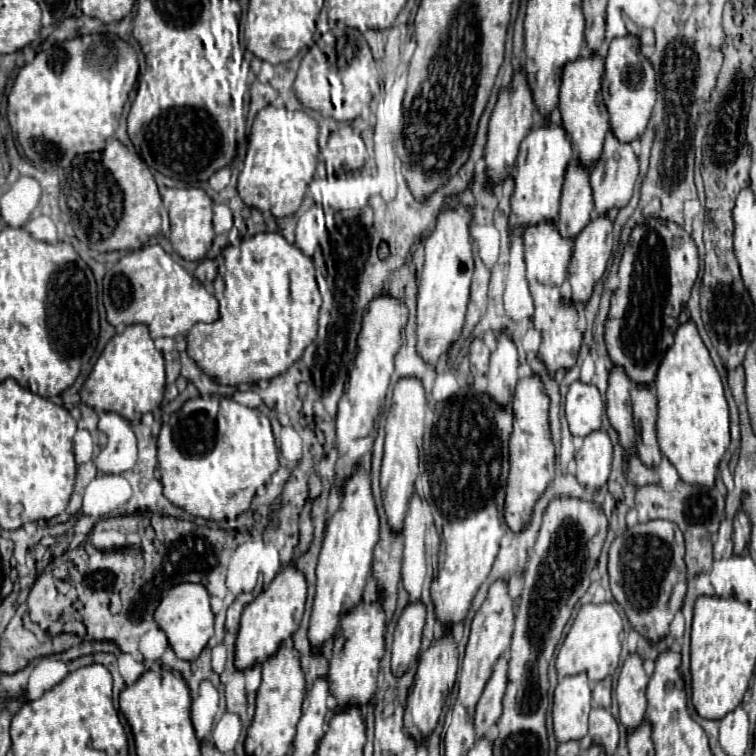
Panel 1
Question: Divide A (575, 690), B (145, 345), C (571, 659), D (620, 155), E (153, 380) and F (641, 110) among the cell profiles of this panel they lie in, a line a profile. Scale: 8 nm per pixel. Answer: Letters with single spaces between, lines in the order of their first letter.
A
B E
C
D
F

